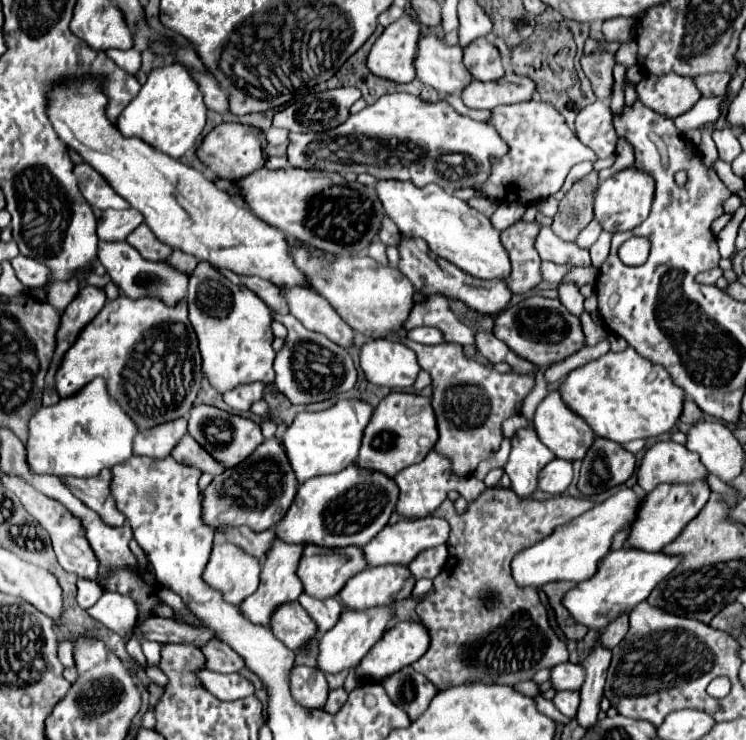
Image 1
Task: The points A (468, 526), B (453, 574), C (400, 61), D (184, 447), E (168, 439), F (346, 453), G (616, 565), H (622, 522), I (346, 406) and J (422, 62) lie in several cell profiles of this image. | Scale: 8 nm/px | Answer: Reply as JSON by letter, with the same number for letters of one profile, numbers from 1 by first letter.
{"A":1,"B":1,"C":2,"D":3,"E":4,"F":5,"G":6,"H":7,"I":5,"J":8}

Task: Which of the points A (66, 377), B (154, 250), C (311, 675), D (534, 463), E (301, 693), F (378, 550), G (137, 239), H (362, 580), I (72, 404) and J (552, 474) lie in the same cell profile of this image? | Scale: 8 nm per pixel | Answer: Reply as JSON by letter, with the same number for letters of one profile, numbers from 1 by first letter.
{"A":1,"B":2,"C":3,"D":4,"E":3,"F":5,"G":2,"H":6,"I":7,"J":8}

